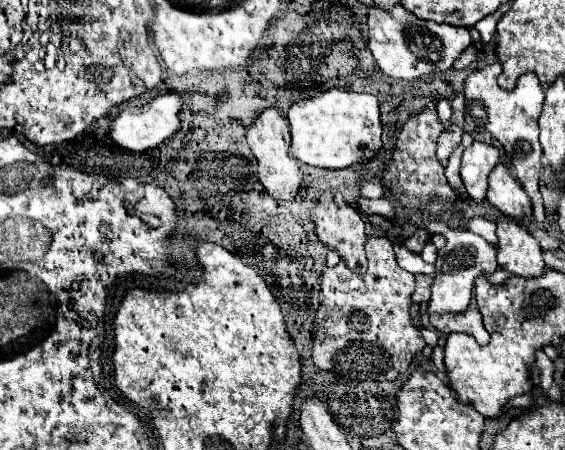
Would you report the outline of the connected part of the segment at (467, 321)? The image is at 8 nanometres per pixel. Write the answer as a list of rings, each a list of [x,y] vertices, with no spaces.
[[[472,307],[460,315],[430,317],[430,323],[438,331],[462,331],[466,335],[472,335],[480,345],[488,345],[488,341],[490,341],[490,333],[484,329],[480,311],[472,309]]]

